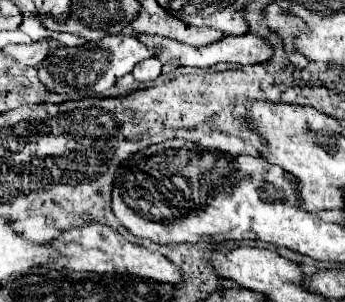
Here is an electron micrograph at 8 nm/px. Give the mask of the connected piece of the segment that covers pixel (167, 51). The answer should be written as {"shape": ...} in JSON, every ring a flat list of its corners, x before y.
{"shape":[[252,33,246,35,238,35,238,37,224,37,218,43,206,45,206,47,190,47,184,43,178,43,174,39,166,39,166,37,158,37,158,35,138,35,142,43,146,43,148,47,158,47,158,59,162,63,168,63,172,59,180,59,180,65,190,65,190,67,210,67,216,63,238,63,238,65,254,65,254,63,266,63,272,59,272,47,268,41,264,41,262,37,256,37]]}

